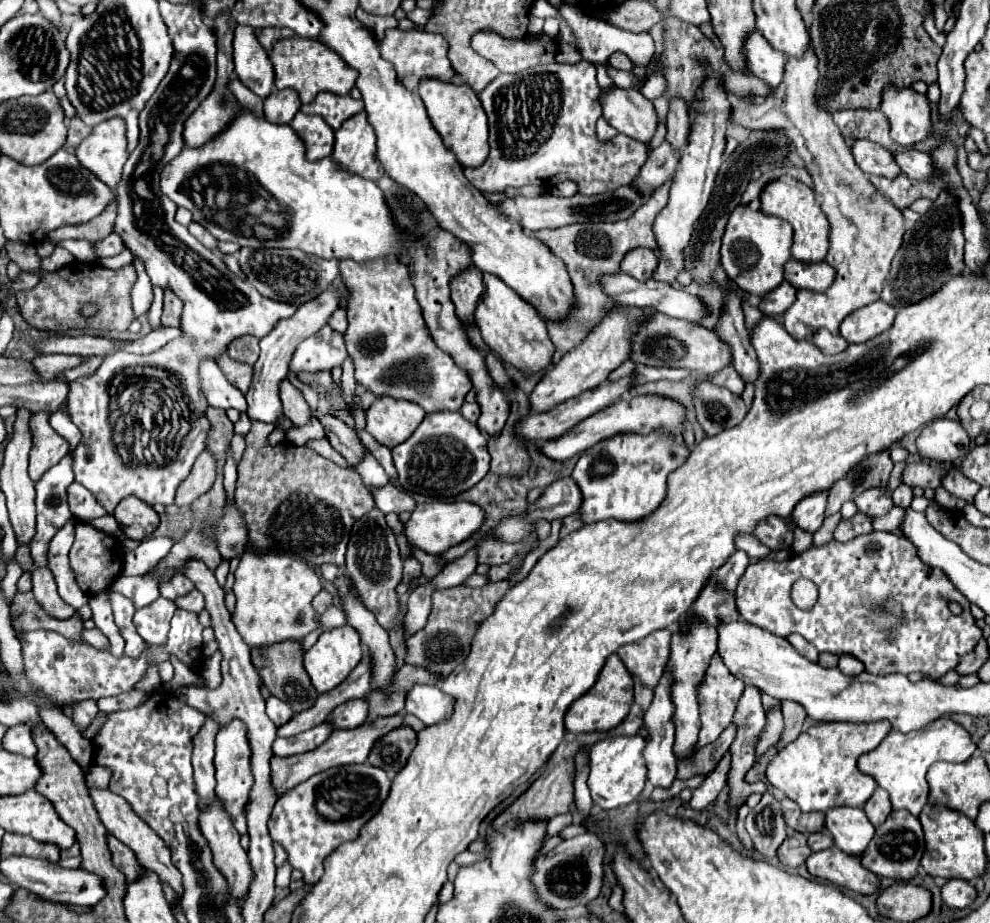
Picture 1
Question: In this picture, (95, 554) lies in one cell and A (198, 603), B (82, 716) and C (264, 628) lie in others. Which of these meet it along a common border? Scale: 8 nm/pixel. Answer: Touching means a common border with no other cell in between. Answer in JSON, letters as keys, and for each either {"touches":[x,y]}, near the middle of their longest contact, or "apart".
{"A":"apart","B":"apart","C":"apart"}

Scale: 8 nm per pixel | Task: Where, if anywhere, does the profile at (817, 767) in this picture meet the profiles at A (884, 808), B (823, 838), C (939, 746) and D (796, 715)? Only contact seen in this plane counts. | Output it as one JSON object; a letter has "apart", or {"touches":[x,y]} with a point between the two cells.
{"A":{"touches":[869,797]},"B":"apart","C":{"touches":[869,751]},"D":{"touches":[791,741]}}

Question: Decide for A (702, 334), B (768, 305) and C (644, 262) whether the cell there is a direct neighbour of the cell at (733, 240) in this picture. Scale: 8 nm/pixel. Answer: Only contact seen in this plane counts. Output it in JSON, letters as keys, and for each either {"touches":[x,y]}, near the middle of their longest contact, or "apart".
{"A":"apart","B":{"touches":[772,289]},"C":"apart"}

